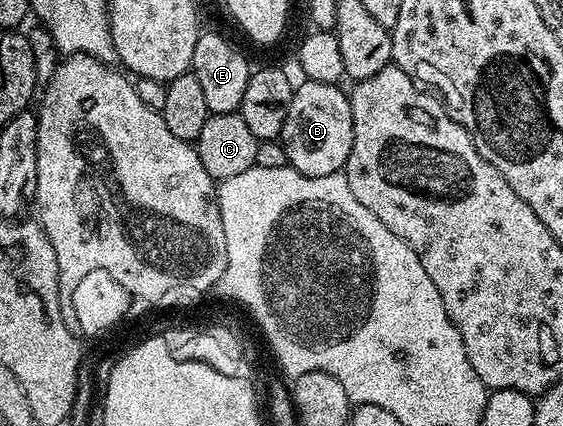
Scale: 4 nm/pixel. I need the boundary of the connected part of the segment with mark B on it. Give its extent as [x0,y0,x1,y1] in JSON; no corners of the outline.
[280,80,352,177]

